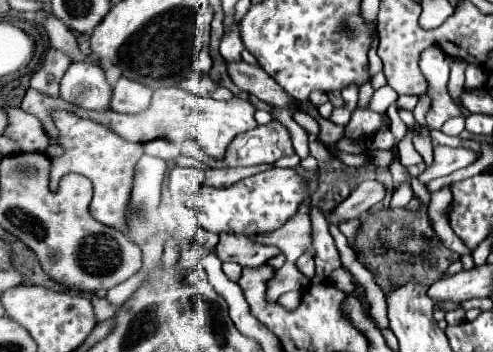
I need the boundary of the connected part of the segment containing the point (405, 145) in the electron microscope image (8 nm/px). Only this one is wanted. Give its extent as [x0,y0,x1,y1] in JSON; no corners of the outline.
[397,110,423,166]

